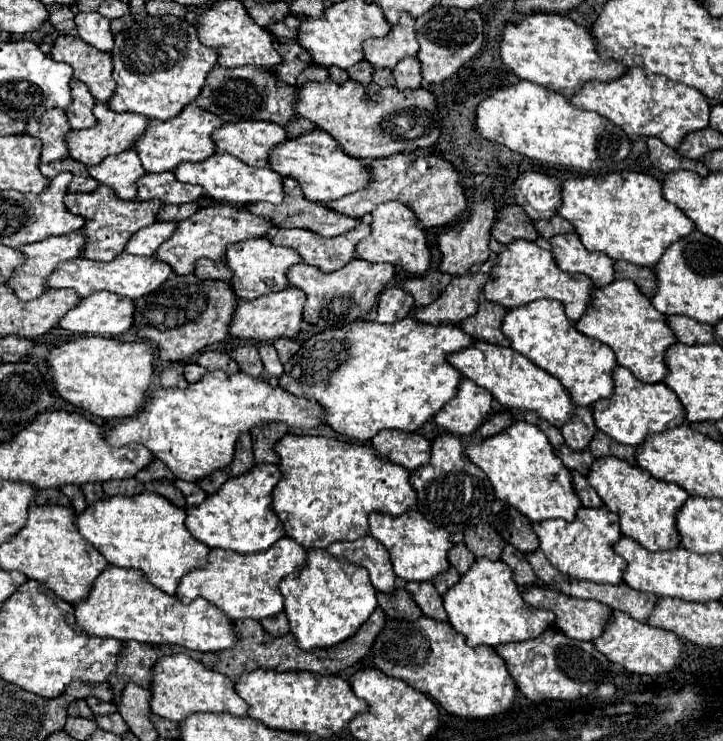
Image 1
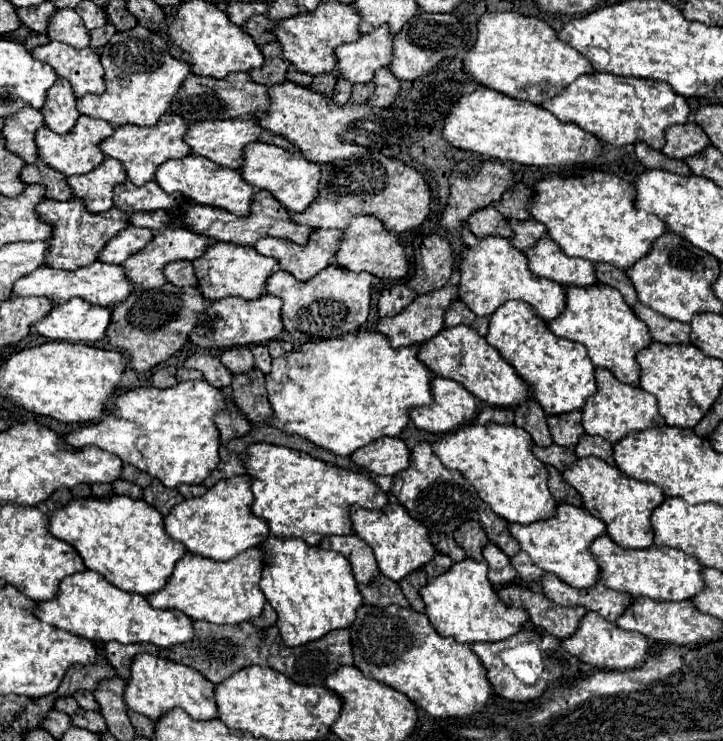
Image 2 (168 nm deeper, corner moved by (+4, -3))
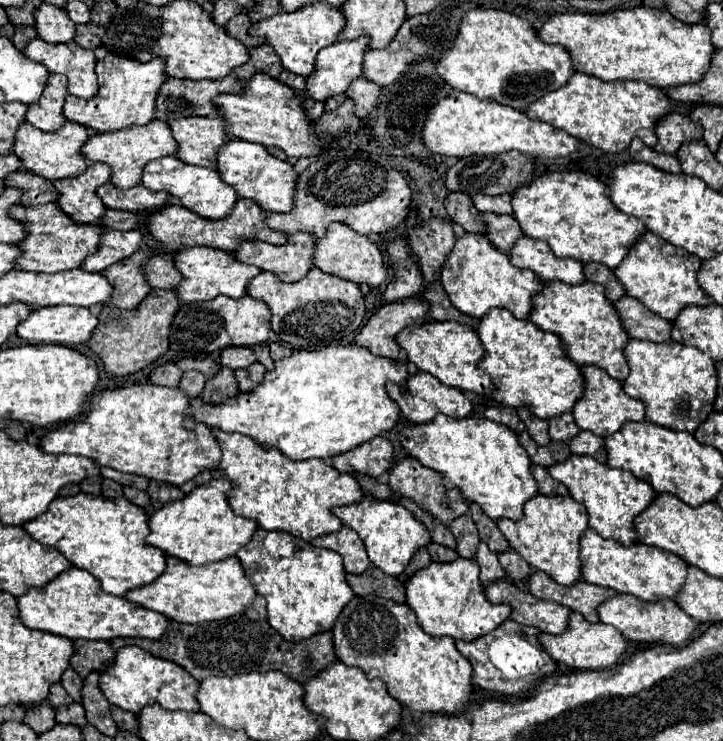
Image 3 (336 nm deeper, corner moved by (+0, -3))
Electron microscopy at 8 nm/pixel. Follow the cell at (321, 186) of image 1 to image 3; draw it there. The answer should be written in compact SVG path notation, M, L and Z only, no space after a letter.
M230 140L218 152L218 172L222 180L236 188L242 198L256 200L264 210L270 212L290 212L296 192L296 176L292 164L272 156L262 144L252 144L246 140Z

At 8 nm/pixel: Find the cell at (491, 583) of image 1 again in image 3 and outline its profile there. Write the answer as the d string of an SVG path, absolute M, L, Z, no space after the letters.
M456 558L454 562L432 562L426 570L416 572L410 580L406 580L406 604L416 612L418 624L424 628L424 632L432 636L450 636L454 640L476 640L476 636L486 636L488 632L494 632L496 626L500 626L504 620L510 618L510 606L508 604L492 604L486 594L484 586L478 578L480 566L476 560Z

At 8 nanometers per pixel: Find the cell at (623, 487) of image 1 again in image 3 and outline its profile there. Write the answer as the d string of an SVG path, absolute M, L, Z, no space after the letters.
M570 456L566 462L554 464L548 468L550 476L564 486L568 486L572 498L586 506L590 516L590 528L596 530L602 538L632 546L636 542L634 518L644 512L656 498L654 488L626 470L614 470L608 464L600 464L592 456Z

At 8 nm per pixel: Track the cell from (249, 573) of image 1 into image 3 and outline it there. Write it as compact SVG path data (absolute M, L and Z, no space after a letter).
M168 556L166 570L158 580L126 594L130 602L138 602L144 608L156 610L176 622L188 622L188 624L240 616L246 612L248 604L252 604L256 596L258 594L252 580L246 576L244 566L236 560L236 556L204 566L190 566L184 564L184 560L172 560L172 556Z

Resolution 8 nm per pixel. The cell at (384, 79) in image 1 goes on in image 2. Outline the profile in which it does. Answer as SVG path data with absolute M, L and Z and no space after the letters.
M372 82L368 84L356 84L352 88L352 96L350 96L350 102L356 102L356 104L364 104L368 100L368 96L372 94Z

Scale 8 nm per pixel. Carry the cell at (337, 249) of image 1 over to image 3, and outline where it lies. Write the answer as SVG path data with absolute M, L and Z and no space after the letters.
M298 232L290 234L288 244L284 246L260 240L244 242L236 250L236 258L244 264L254 264L266 272L272 272L284 282L296 282L312 268L312 248L316 248L316 238L308 236L308 232Z

